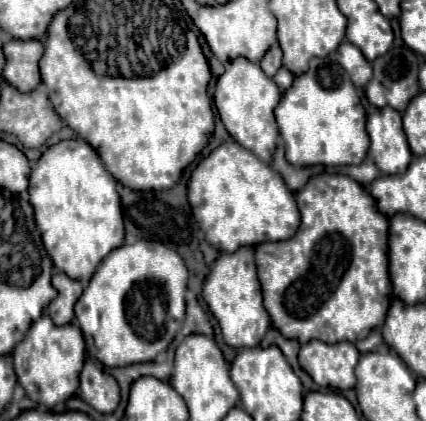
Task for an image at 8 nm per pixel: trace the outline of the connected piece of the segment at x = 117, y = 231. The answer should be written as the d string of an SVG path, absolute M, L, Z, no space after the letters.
M84 139L60 141L50 147L30 173L30 203L44 247L54 267L70 279L88 281L100 261L124 243L124 221L116 179Z

